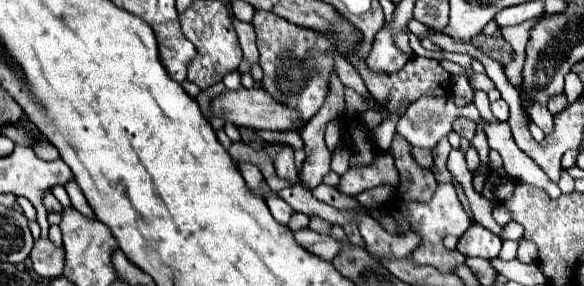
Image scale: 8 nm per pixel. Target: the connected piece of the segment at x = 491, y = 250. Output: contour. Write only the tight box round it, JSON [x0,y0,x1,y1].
[458,223,502,259]

